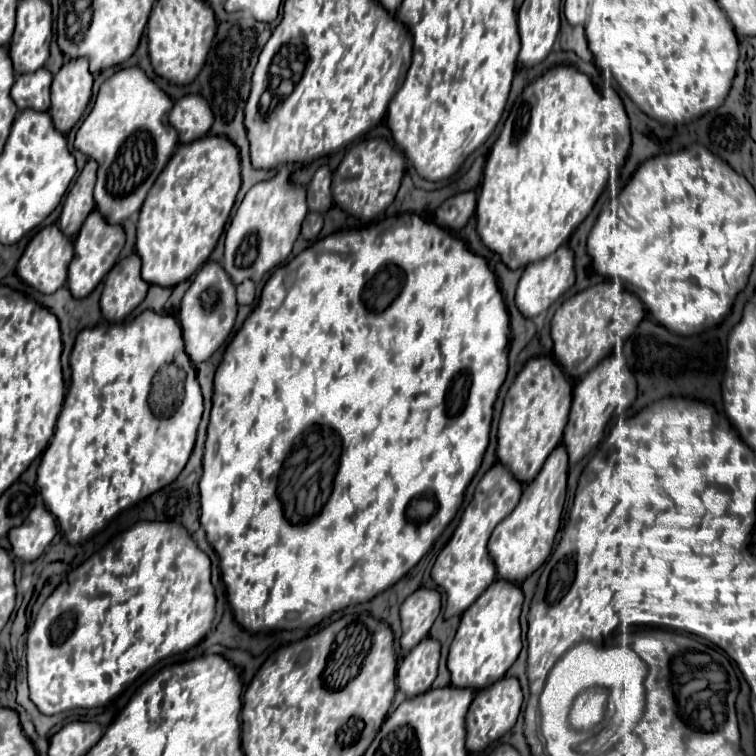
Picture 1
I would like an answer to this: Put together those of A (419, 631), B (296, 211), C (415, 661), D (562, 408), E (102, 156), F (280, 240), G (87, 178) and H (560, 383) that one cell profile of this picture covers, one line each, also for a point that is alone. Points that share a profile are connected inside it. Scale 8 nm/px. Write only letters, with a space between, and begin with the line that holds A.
A
B F
C
D H
E
G

